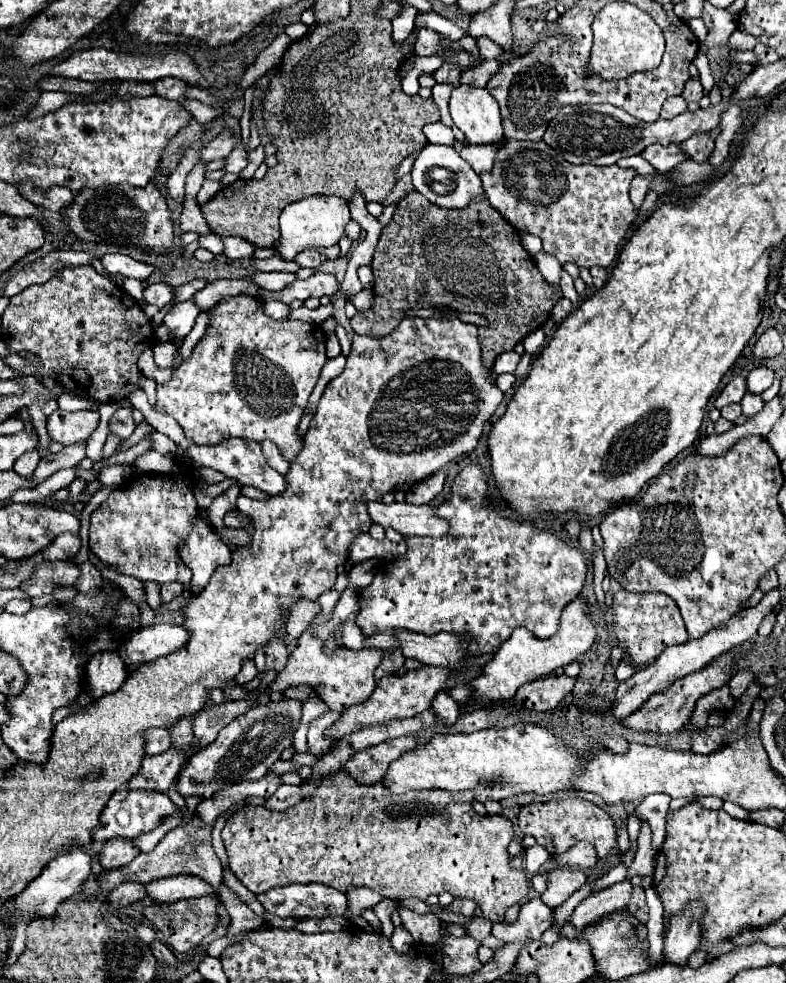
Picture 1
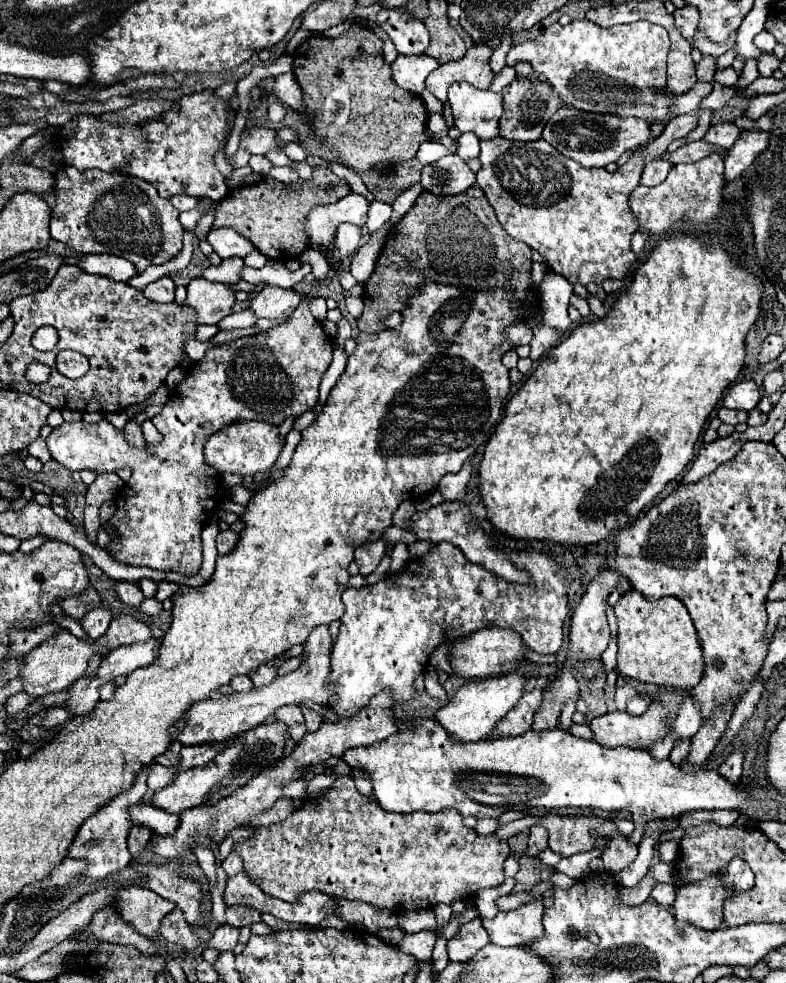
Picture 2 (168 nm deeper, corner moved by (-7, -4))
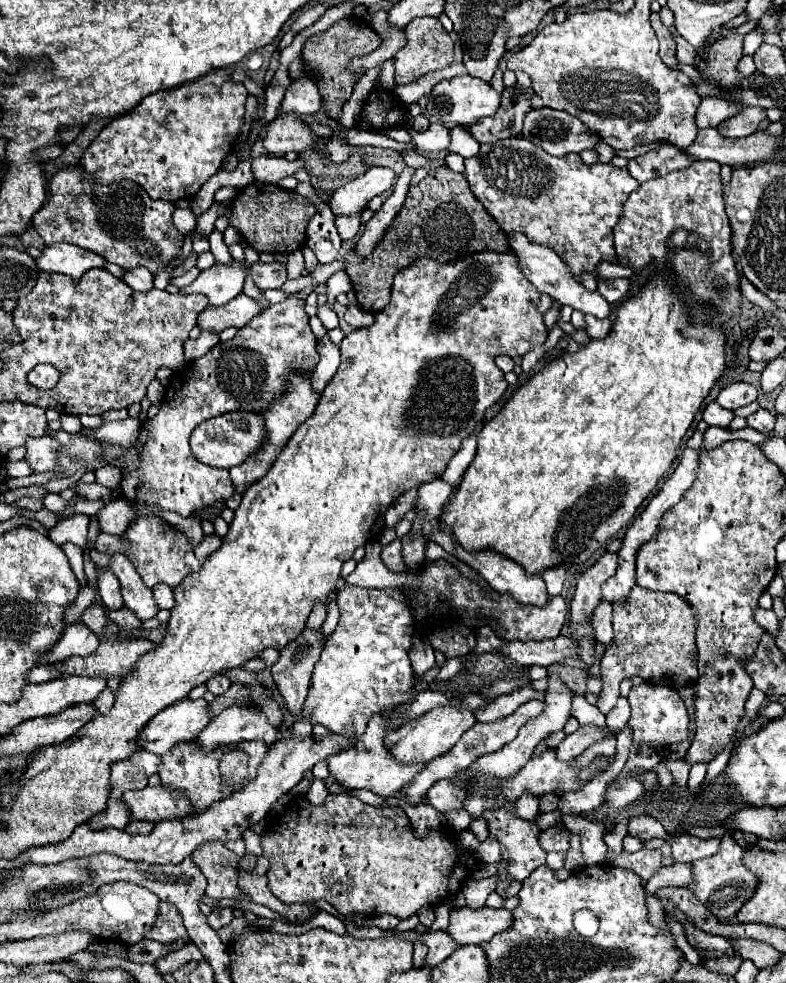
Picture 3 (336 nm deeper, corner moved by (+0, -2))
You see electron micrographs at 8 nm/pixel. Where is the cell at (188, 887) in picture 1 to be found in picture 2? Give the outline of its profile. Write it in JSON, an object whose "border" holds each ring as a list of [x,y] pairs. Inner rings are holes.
{"border":[[[129,886],[129,890],[121,890],[121,898],[117,898],[113,906],[121,910],[125,922],[129,922],[147,938],[155,938],[159,934],[159,918],[175,908],[173,902],[141,886]]]}

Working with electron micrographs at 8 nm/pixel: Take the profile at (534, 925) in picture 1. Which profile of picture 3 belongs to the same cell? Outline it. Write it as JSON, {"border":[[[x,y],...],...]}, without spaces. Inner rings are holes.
{"border":[[[454,908],[450,910],[448,936],[462,946],[480,944],[512,924],[512,912],[504,908]]]}

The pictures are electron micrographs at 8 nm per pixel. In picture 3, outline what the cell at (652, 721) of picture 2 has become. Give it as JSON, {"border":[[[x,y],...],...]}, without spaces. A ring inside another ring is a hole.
{"border":[[[582,726],[578,728],[574,734],[566,736],[558,746],[556,746],[556,756],[558,760],[574,760],[576,756],[580,756],[590,744],[594,744],[596,740],[604,738],[612,734],[608,728],[598,728],[598,726]]]}

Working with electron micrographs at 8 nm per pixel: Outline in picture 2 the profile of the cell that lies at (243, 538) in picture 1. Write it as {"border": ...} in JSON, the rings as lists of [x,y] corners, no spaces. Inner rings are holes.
{"border":[[[233,530],[219,532],[219,536],[217,536],[217,550],[219,550],[219,554],[229,554],[235,548],[237,542],[239,542],[239,534],[237,532],[233,532]]]}

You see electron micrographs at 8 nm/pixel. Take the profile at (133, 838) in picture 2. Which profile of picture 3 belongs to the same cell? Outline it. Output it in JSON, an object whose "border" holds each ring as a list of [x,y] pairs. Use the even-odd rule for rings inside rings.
{"border":[[[134,820],[134,822],[128,822],[128,826],[126,826],[126,832],[130,832],[130,834],[150,834],[152,830],[154,830],[154,822]]]}

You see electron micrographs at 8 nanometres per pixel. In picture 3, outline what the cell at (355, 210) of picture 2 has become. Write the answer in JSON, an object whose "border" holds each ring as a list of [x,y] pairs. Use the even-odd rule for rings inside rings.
{"border":[[[370,168],[364,176],[358,176],[356,180],[340,186],[330,200],[330,208],[334,214],[342,216],[358,214],[366,208],[370,198],[380,196],[382,192],[392,188],[392,184],[394,172],[390,168]]]}

